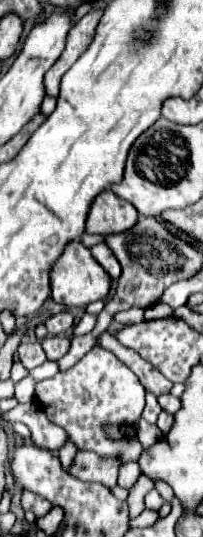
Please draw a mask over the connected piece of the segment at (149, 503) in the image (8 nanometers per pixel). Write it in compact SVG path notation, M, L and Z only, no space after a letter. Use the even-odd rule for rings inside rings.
M153 488L150 492L146 494L144 503L147 509L159 511L165 501L156 490L156 488Z

